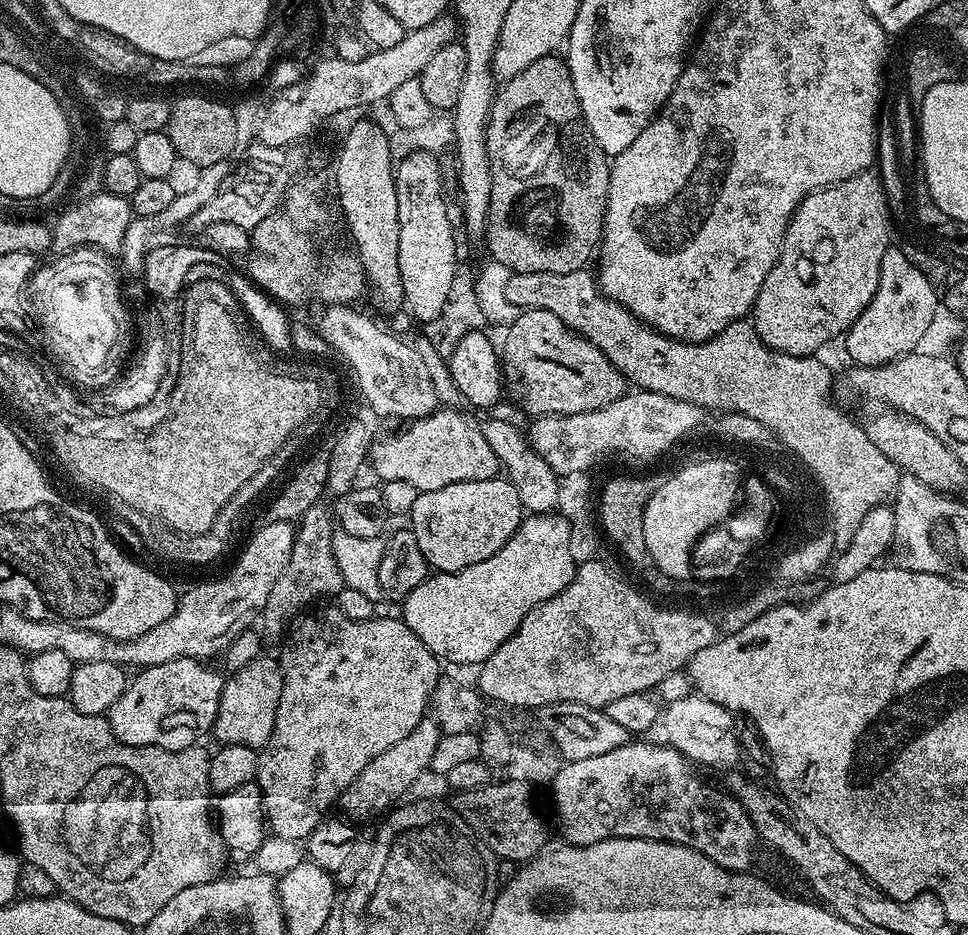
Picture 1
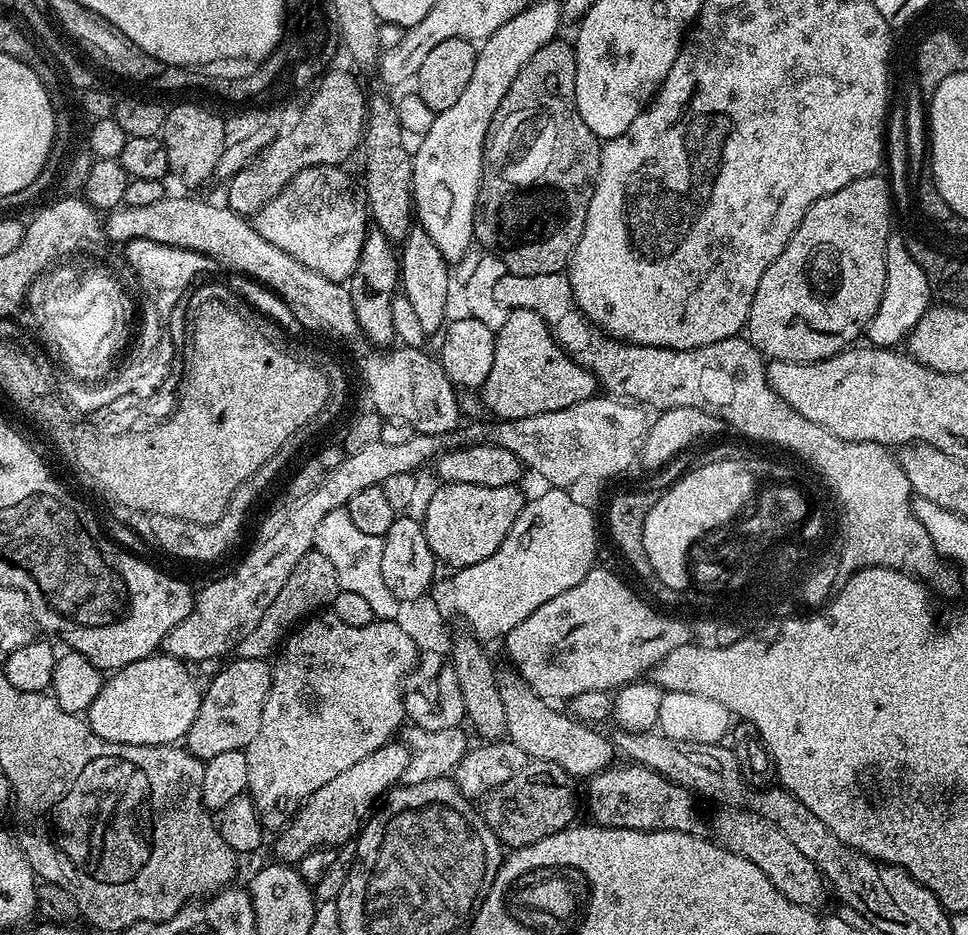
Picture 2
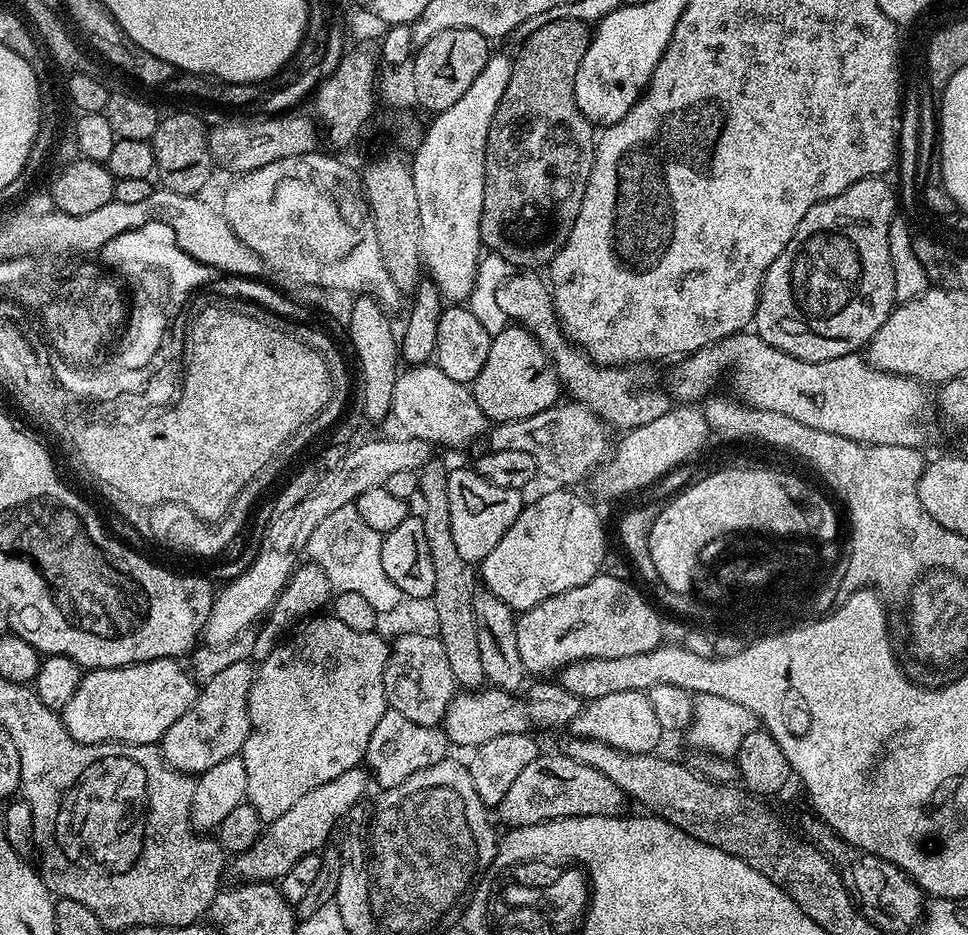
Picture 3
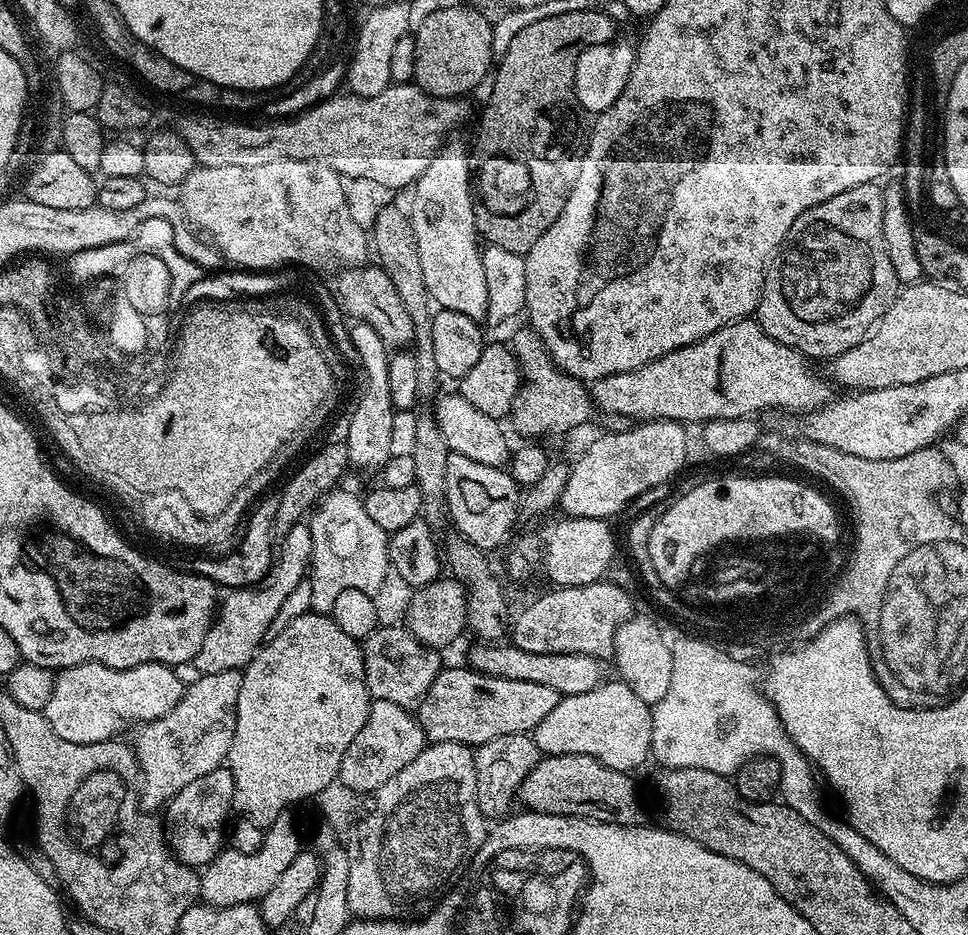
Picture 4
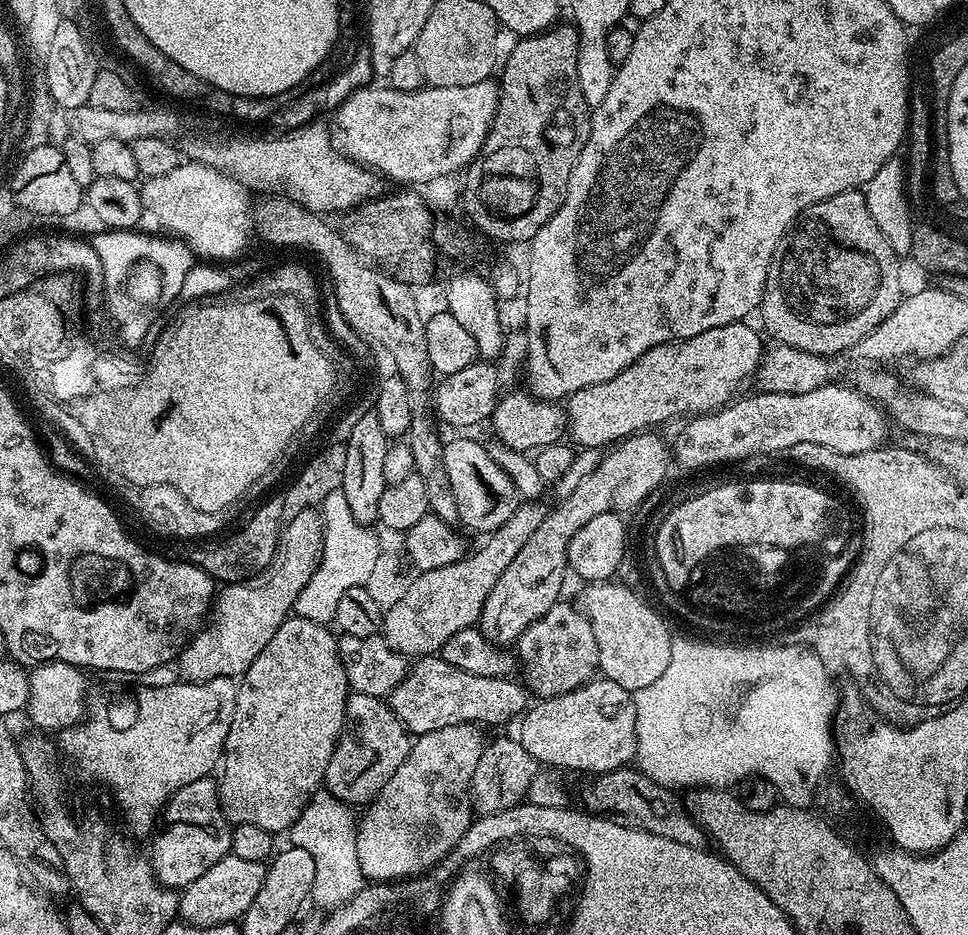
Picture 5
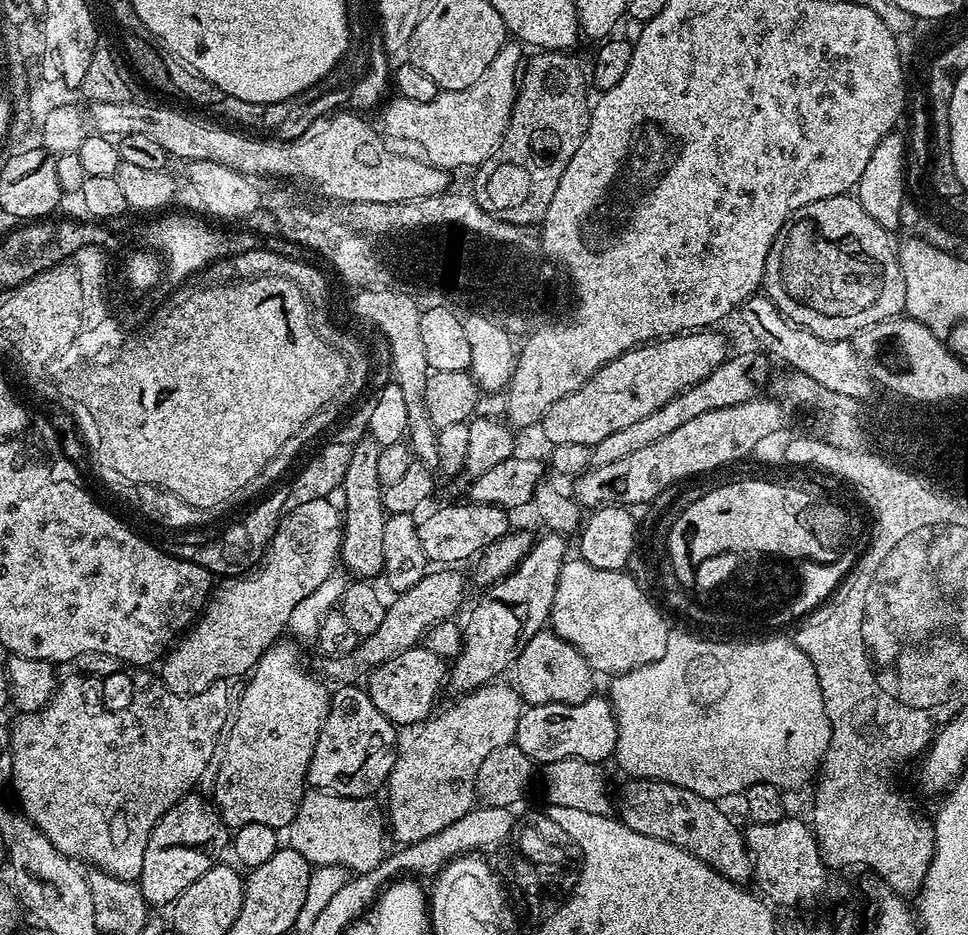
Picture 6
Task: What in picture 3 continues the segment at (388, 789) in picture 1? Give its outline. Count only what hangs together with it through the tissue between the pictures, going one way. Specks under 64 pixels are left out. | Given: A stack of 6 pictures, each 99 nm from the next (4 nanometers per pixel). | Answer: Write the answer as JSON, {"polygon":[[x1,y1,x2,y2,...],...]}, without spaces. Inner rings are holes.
{"polygon":[[357,766,346,770,346,774,338,774,338,778,330,778,330,782,322,782,322,786,314,786,314,790,306,790,302,798,297,798,282,814,282,818,271,821,261,831,260,840,250,846,250,850,239,853,236,860,231,861,230,872,240,882,267,880,278,882,294,866,294,862,302,862,302,858,319,853,324,843,332,836,332,827,355,806,356,800,364,796,370,785,370,776,363,767]]}

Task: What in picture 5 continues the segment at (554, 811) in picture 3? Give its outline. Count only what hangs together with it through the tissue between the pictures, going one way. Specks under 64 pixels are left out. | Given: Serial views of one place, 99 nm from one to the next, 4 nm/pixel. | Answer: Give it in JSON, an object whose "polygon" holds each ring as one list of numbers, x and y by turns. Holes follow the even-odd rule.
{"polygon":[[632,766,616,768,612,772,602,772,591,777,592,780,584,788,584,793,581,794,579,803,583,805,587,811,602,816,611,818,616,823,626,826,627,828,637,828,643,832,653,832,662,838,670,838,670,842,682,842,682,846,690,846,691,848,704,848,706,842,706,833,701,828,700,823,688,813,685,801,680,800,675,791,670,788,664,788,658,782,654,782,649,776,637,770]]}

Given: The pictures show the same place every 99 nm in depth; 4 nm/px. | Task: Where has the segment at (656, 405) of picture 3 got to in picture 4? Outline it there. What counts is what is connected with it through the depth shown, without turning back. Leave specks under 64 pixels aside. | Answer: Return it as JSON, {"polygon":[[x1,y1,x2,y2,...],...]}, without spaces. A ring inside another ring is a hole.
{"polygon":[[528,326,523,327,510,339,510,347,523,380,510,413,510,421,516,427,517,434,524,436,520,438,540,438,536,436,558,436,571,428,582,427,594,413,591,391,585,381,576,380,553,362,536,331]]}

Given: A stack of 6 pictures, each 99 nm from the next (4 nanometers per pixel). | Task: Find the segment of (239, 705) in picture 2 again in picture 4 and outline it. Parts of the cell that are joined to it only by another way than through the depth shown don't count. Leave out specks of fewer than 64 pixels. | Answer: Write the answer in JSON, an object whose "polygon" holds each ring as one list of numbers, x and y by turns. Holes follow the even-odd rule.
{"polygon":[[222,670,218,674,197,675,195,677,197,680,185,687,178,706,174,706,170,714,151,720,149,724,141,724,135,729,136,763,142,780,144,776,144,789,139,789,138,792,141,808,163,809,168,801,178,794,178,790,182,790,182,786,190,786,190,782,202,778,202,774,210,774,210,770,221,767,227,761,230,742,234,738,240,677,241,673,237,670]]}

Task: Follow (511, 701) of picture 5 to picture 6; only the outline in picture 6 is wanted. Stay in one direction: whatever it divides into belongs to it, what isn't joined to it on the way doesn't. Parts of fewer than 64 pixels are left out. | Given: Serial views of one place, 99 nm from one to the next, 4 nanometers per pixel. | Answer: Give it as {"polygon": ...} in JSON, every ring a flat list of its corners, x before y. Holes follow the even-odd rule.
{"polygon":[[423,646,402,650,397,657,382,662,366,676,366,691,374,706,392,724,419,726,433,715,436,699,446,688,445,657,434,654],[368,682,368,684,367,684],[433,707,433,708,432,708]]}

